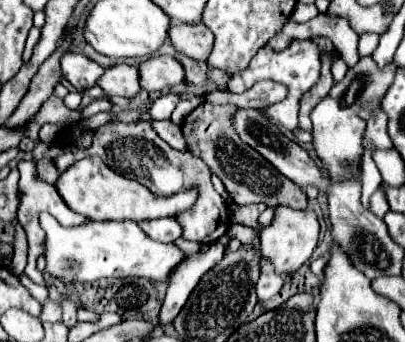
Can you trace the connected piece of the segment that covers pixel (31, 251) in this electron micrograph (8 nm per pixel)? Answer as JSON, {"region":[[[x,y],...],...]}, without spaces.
{"region":[[[19,160],[19,172],[21,172],[21,180],[19,180],[19,190],[21,190],[21,204],[19,204],[19,224],[23,226],[25,234],[27,234],[28,242],[28,258],[27,265],[25,267],[25,274],[35,283],[45,286],[45,280],[42,272],[37,270],[36,261],[39,254],[43,254],[43,242],[45,242],[45,234],[43,234],[43,228],[39,226],[39,214],[41,212],[49,212],[51,216],[55,216],[59,220],[59,224],[63,226],[81,226],[83,222],[89,222],[83,214],[77,214],[73,212],[65,202],[63,198],[59,196],[57,188],[53,184],[47,184],[43,180],[37,180],[35,178],[35,162],[31,160]]]}

